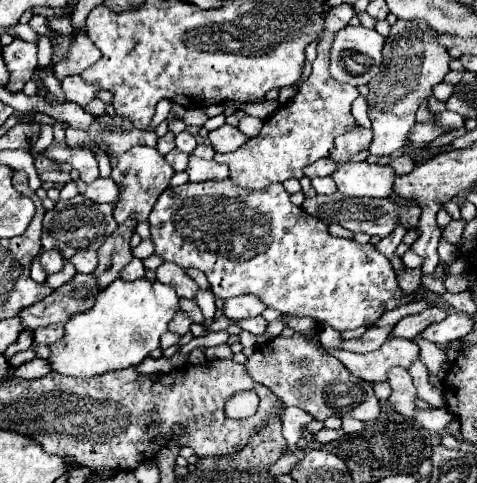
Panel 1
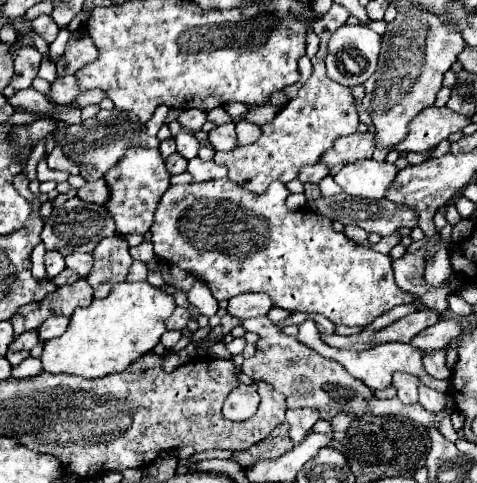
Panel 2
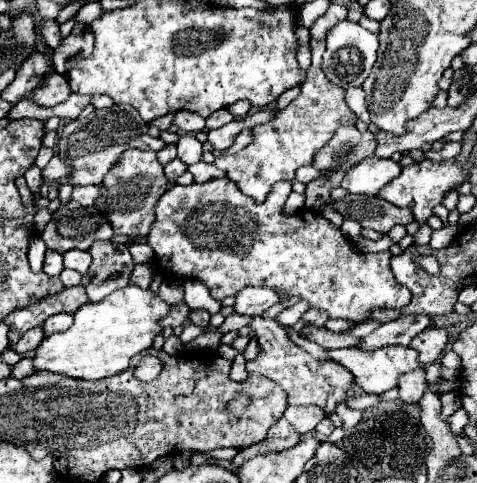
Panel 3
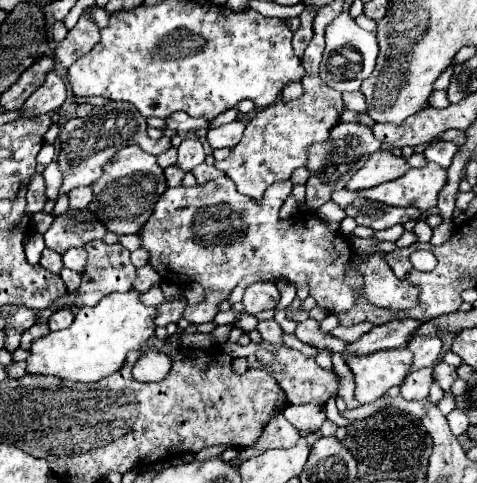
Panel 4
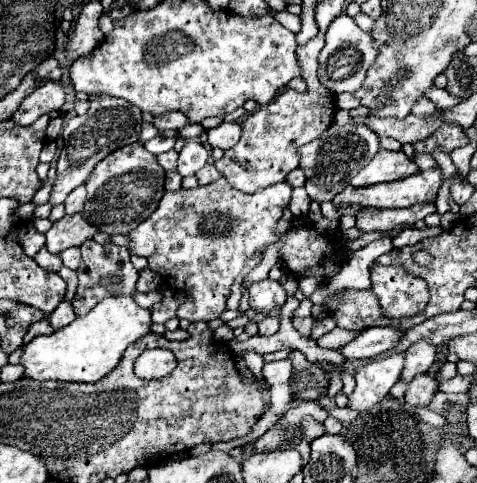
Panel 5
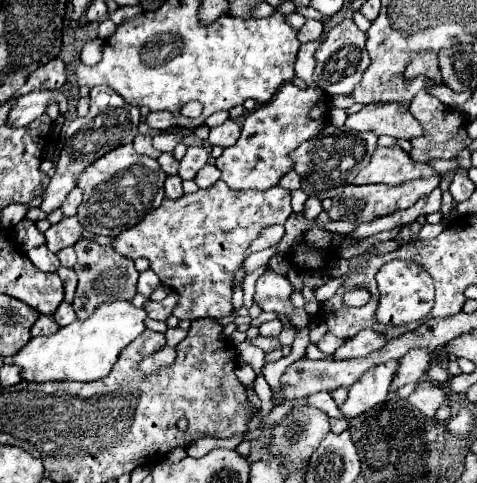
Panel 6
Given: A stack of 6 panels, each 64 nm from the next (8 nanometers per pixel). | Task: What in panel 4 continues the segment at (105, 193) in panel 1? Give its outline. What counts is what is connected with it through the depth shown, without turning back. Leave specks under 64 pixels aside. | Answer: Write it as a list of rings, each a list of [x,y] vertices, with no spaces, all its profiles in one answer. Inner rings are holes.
[[[82,186],[82,188],[76,188],[76,190],[70,190],[68,192],[68,198],[70,198],[70,208],[78,208],[78,210],[84,210],[90,202],[92,202],[92,188],[90,186]]]

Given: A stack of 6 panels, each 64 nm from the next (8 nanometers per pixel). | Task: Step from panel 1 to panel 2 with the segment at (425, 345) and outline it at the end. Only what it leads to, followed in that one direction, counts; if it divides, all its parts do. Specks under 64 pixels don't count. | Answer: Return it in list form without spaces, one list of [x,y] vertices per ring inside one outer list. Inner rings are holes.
[[[432,350],[422,356],[424,368],[434,378],[448,378],[450,370],[446,368],[446,350]]]

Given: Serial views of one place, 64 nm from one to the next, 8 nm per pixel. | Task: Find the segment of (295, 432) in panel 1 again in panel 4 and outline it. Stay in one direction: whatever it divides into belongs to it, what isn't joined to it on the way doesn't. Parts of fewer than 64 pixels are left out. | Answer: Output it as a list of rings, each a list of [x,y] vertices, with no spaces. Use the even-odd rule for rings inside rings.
[[[288,404],[282,414],[284,414],[284,418],[288,422],[292,422],[304,434],[318,430],[322,426],[322,422],[326,420],[324,408],[314,406],[314,404],[306,404],[306,406],[292,406],[292,404]]]

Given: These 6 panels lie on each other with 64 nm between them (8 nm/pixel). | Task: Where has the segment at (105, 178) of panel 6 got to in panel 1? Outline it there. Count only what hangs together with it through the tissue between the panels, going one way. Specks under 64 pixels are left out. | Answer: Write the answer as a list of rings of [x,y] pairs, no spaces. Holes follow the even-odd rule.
[[[132,146],[124,154],[110,156],[110,164],[112,164],[112,178],[124,184],[124,196],[120,196],[120,204],[116,204],[114,208],[116,222],[124,222],[130,214],[134,214],[136,220],[146,220],[158,196],[168,188],[168,182],[174,176],[172,166],[164,160],[164,156],[156,148],[150,146]]]

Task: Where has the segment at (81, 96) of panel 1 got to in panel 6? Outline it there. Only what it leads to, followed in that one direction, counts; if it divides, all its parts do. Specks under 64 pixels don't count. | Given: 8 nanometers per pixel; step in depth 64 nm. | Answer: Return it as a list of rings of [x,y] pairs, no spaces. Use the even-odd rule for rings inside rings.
[[[34,90],[34,92],[18,98],[18,102],[12,106],[12,112],[8,116],[8,124],[12,124],[12,126],[26,126],[26,124],[30,124],[40,114],[46,112],[50,100],[58,102],[62,114],[66,112],[68,100],[66,100],[66,96],[60,90]]]

